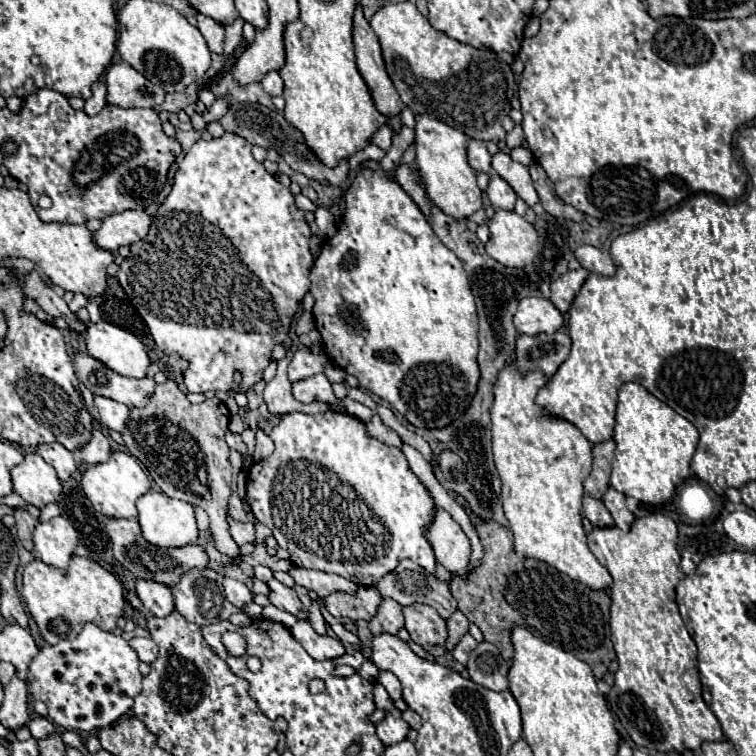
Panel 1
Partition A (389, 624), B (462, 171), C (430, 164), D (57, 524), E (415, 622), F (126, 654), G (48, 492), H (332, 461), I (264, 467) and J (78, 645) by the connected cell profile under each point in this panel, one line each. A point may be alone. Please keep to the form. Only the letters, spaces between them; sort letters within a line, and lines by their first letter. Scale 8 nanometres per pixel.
A
B C
D
E
F J
G
H I

